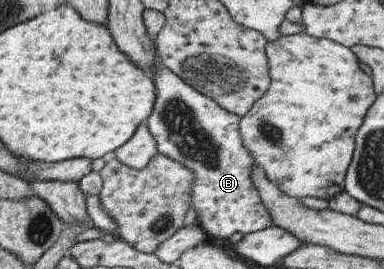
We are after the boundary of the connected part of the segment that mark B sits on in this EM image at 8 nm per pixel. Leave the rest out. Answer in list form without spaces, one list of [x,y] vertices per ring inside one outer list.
[[[154,54],[154,66],[149,74],[155,85],[155,98],[152,111],[145,119],[147,130],[153,135],[157,152],[180,162],[194,172],[194,181],[191,184],[191,201],[189,208],[195,210],[195,221],[206,235],[215,238],[229,238],[233,233],[249,234],[257,230],[273,227],[267,209],[261,205],[257,189],[250,181],[250,168],[255,163],[252,156],[245,150],[240,139],[238,122],[240,117],[221,108],[211,98],[205,98],[200,91],[185,83],[183,79],[173,74],[163,66]]]

